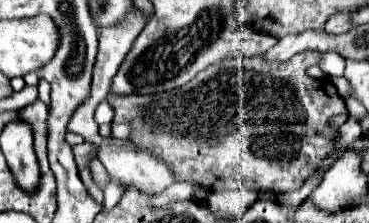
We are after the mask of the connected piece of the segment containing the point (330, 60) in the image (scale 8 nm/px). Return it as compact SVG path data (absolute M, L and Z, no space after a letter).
M325 53L319 67L323 69L325 75L331 75L331 77L341 77L343 71L345 71L345 59L337 53Z

